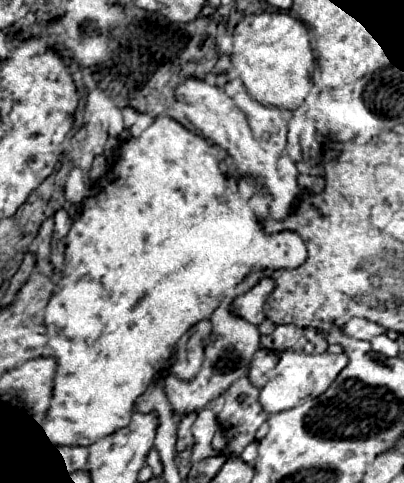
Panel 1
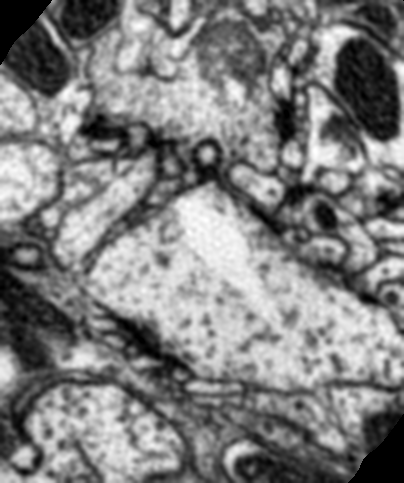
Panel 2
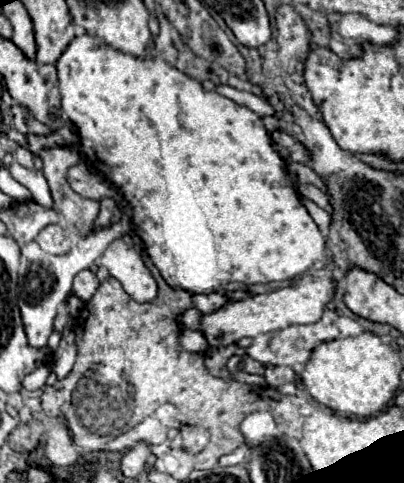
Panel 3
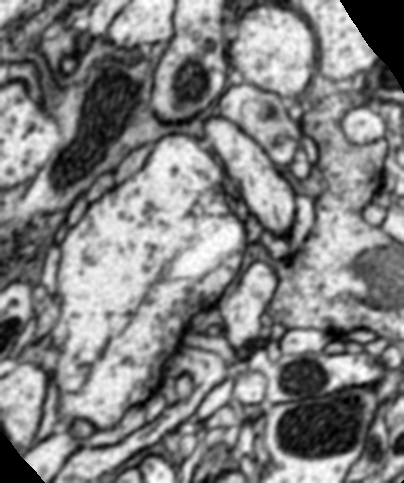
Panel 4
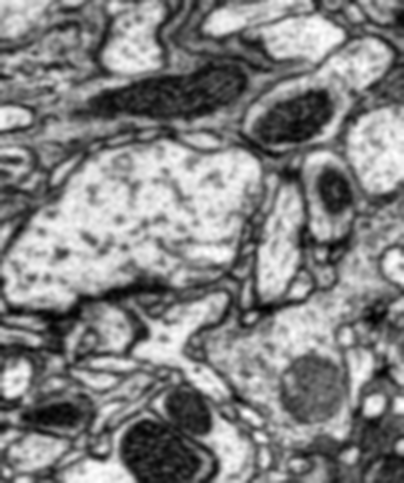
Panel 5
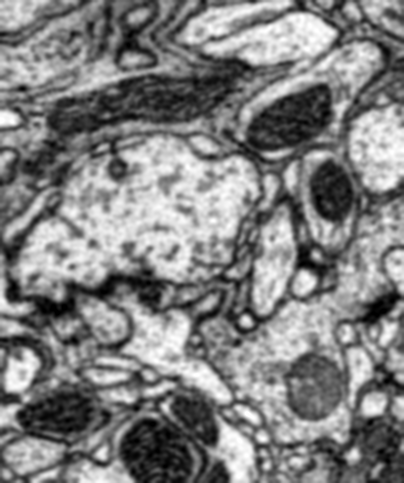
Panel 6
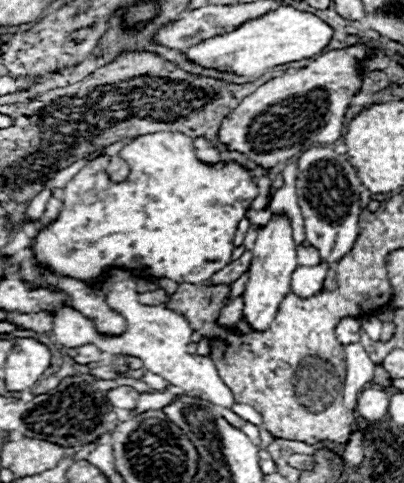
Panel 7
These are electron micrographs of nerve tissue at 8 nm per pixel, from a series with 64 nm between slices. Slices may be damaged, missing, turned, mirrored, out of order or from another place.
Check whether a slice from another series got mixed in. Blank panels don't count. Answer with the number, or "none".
none

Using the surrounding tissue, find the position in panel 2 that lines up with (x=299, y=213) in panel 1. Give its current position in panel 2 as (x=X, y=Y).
(x=168, y=146)

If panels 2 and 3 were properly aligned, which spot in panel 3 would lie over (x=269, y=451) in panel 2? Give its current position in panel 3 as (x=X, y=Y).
(x=225, y=23)

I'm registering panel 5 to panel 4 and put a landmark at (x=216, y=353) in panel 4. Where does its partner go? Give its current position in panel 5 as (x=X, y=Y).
(x=137, y=333)

